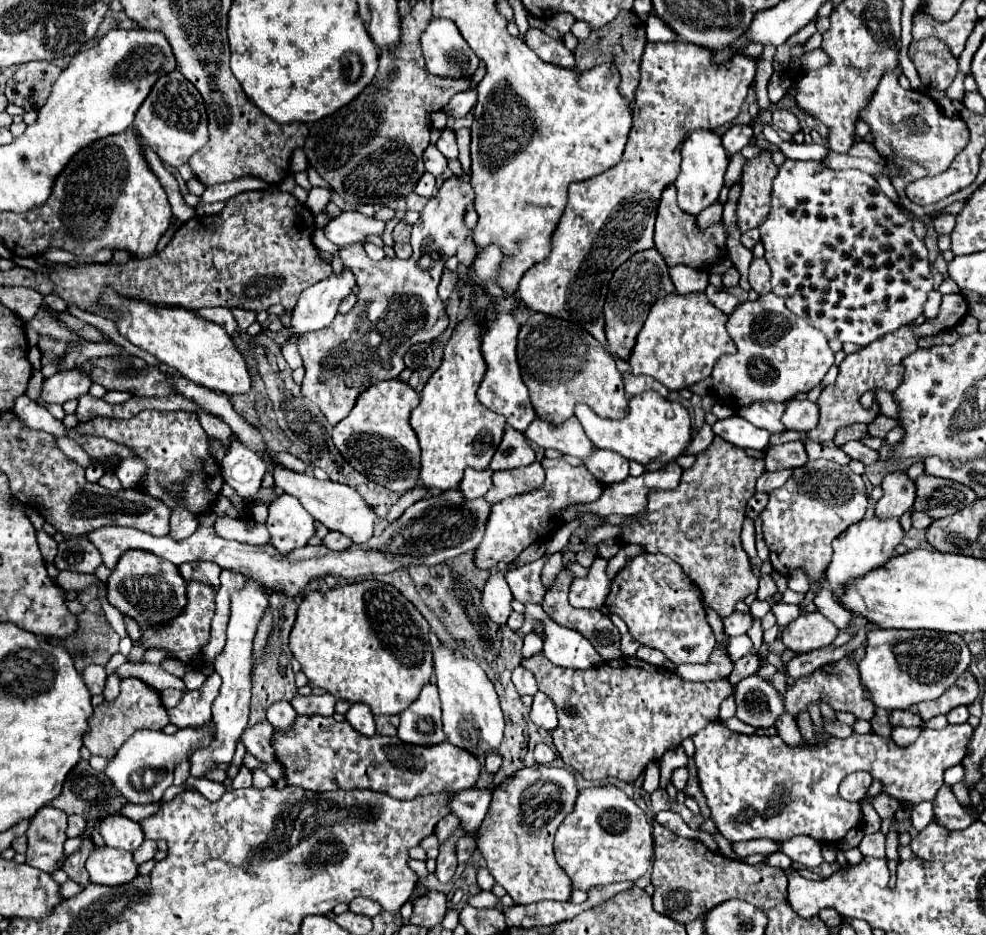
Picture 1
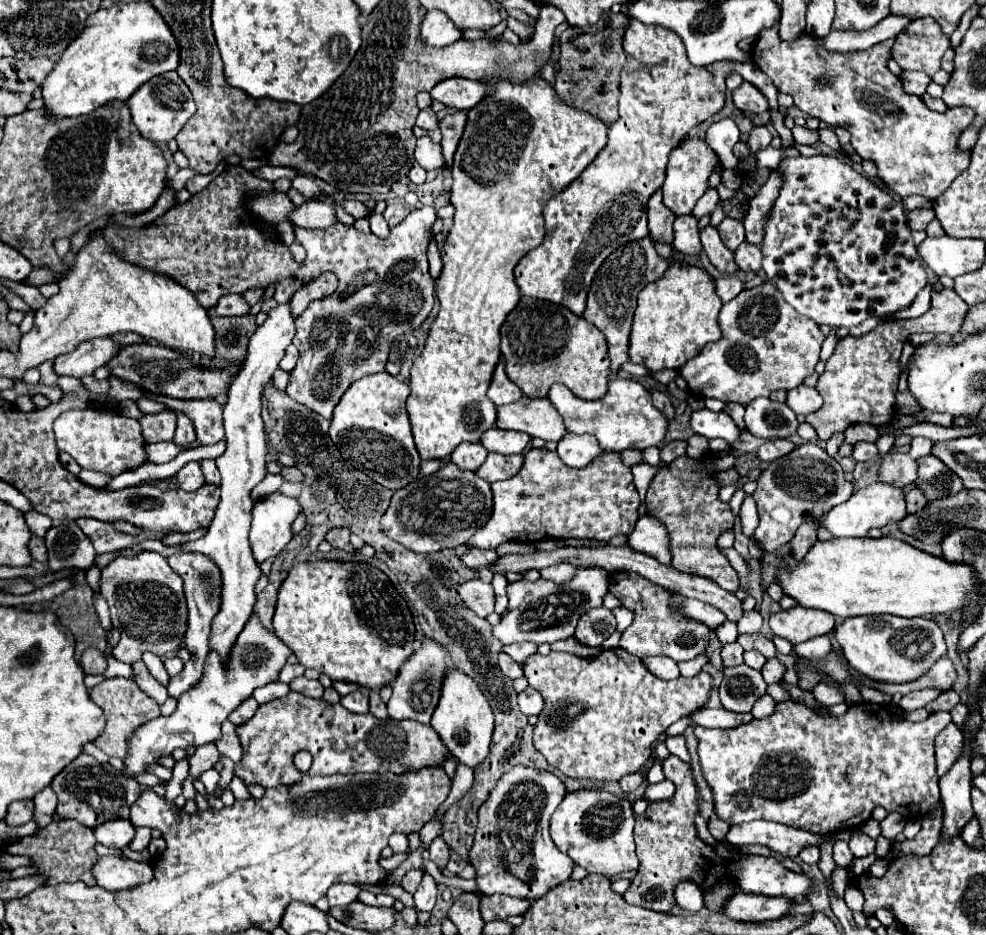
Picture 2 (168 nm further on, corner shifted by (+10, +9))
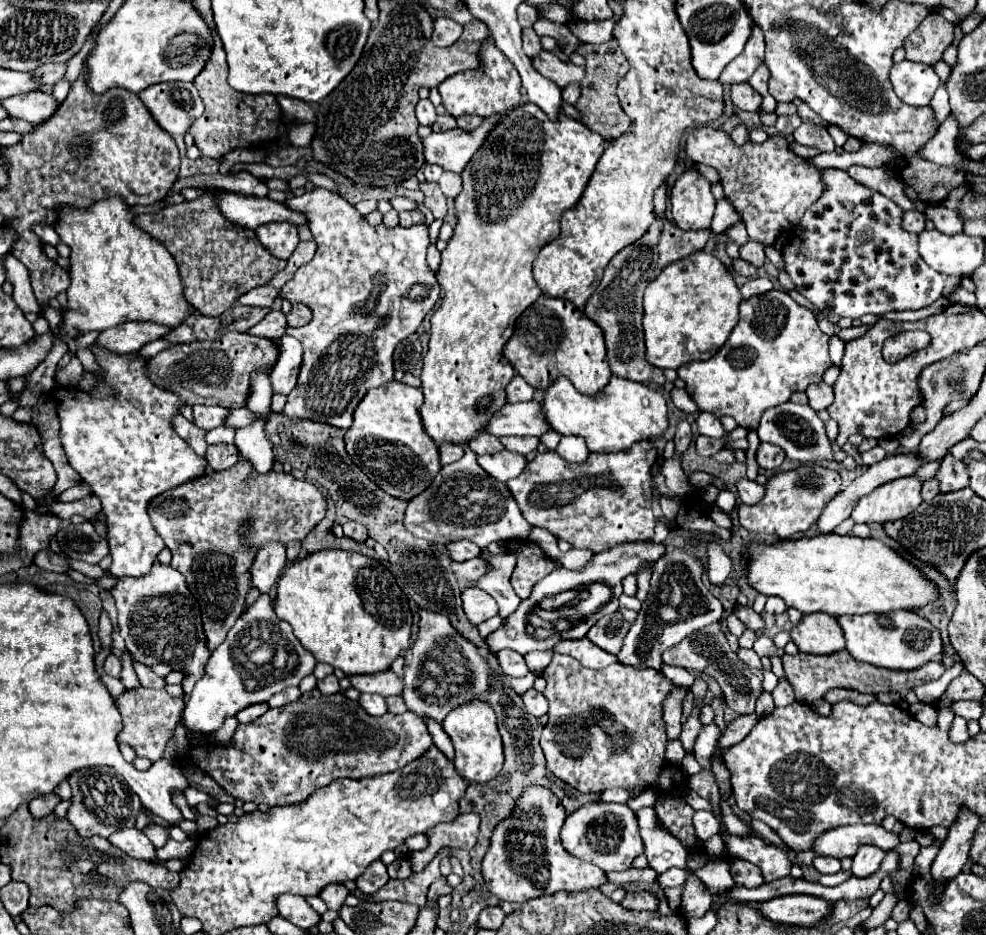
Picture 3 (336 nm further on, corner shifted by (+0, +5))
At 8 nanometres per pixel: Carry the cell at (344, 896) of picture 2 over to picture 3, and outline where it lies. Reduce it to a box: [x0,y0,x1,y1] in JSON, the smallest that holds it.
[318,884,348,912]

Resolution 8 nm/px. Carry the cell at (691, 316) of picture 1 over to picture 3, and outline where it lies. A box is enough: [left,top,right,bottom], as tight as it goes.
[644,252,740,370]

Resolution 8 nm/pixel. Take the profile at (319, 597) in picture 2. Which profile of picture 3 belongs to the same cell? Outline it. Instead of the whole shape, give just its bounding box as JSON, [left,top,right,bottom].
[274,548,412,676]

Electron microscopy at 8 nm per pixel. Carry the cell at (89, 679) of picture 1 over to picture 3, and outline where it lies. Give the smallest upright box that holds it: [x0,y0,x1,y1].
[104,654,122,678]

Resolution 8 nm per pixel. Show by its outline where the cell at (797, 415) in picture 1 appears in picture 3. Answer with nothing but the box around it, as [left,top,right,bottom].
[808,382,834,412]

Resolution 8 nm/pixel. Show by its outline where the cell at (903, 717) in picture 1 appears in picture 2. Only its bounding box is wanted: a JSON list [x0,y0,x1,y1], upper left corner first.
[898,690,940,712]

